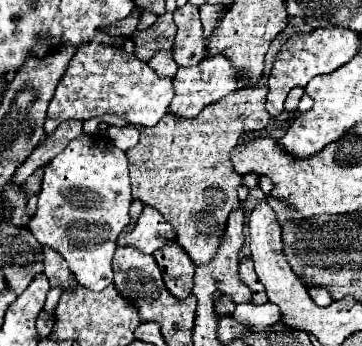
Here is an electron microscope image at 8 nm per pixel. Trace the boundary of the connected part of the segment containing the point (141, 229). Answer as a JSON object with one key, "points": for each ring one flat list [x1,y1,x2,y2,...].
{"points":[[146,207,132,231,124,231,118,237,118,245,134,245,142,253,154,253,160,249,166,239,174,239,172,225,152,207]]}

